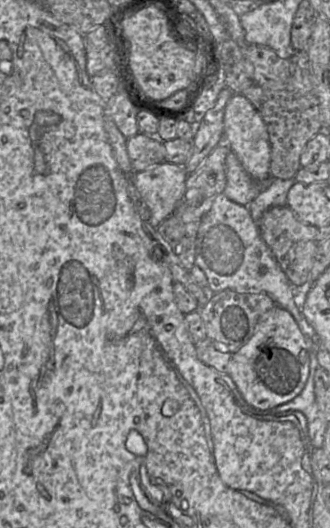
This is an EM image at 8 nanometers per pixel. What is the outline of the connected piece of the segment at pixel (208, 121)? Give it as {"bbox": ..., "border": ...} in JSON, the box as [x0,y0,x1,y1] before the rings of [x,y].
{"bbox":[183,87,233,174],"border":[[[225,87],[219,93],[214,106],[195,126],[191,155],[183,166],[187,174],[193,172],[216,146],[224,142],[224,113],[232,95],[233,93]]]}

